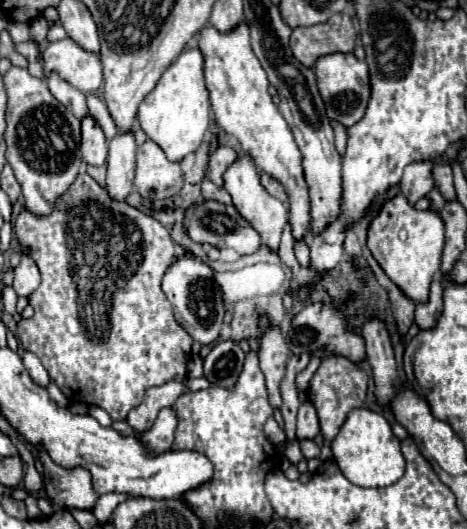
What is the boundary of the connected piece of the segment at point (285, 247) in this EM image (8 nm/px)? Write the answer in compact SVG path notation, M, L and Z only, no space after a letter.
M290 223L284 227L282 231L282 241L280 241L280 247L278 247L278 255L280 259L284 259L284 263L288 263L288 267L292 267L292 271L300 271L300 265L294 257L294 251L292 251L292 243L294 243L294 237L292 237L292 227Z

